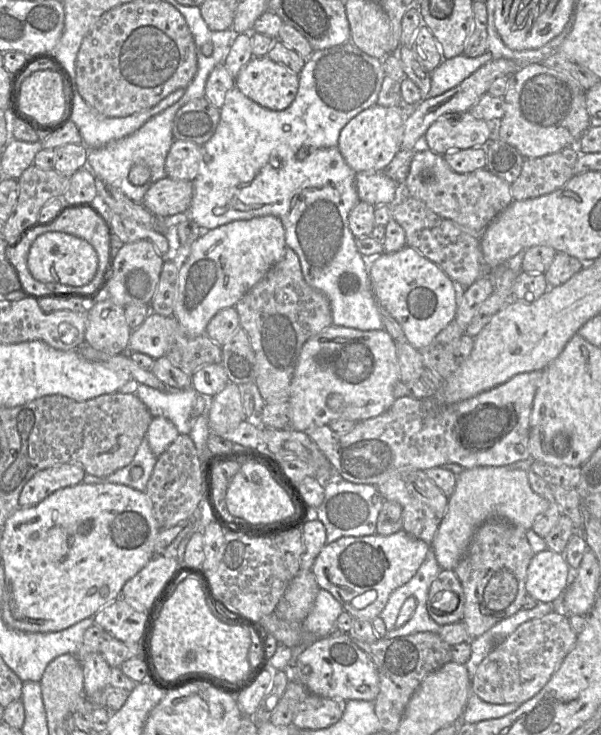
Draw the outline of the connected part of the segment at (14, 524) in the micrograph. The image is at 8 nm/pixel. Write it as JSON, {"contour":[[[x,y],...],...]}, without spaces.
{"contour":[[[81,482],[55,491],[34,506],[19,507],[7,519],[1,539],[5,625],[27,633],[58,632],[93,617],[105,605],[115,602],[125,583],[154,557],[159,531],[147,494],[122,484]]]}

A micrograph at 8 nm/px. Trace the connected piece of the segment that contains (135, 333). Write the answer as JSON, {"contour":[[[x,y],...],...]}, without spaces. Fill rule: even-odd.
{"contour":[[[150,312],[143,323],[131,331],[128,350],[146,354],[154,360],[165,356],[167,350],[166,318]]]}

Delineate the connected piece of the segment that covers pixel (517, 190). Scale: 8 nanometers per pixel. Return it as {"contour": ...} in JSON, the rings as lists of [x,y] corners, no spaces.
{"contour":[[[575,146],[566,147],[553,154],[526,158],[518,178],[511,184],[513,199],[526,200],[549,194],[566,184],[575,174],[574,166],[580,153]]]}

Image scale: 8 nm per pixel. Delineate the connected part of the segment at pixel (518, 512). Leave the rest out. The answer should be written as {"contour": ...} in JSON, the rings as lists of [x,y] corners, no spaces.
{"contour":[[[511,466],[466,468],[456,477],[455,489],[448,499],[447,510],[431,542],[431,548],[442,569],[454,570],[466,553],[474,533],[485,521],[500,518],[527,531],[547,507],[548,502],[531,488],[525,470]]]}

